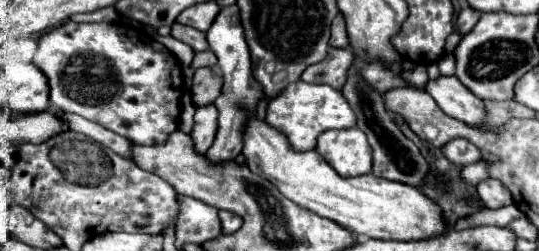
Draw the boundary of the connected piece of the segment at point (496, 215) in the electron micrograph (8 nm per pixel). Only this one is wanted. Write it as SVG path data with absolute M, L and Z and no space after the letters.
M507 206L501 210L483 210L479 214L473 214L469 218L461 218L453 224L455 230L463 230L463 228L473 228L473 226L481 226L481 224L495 224L495 226L507 226L511 220L521 218L521 210L517 210L517 206Z

